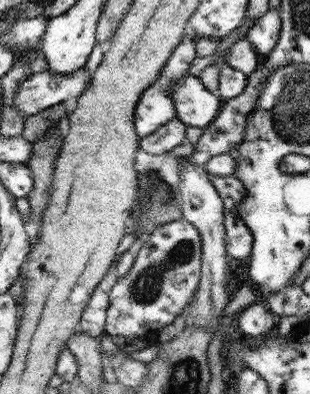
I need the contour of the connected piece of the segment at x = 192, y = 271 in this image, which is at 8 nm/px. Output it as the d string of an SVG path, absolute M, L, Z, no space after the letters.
M180 219L156 228L149 242L139 244L130 272L118 278L110 291L104 332L155 341L157 331L172 324L195 297L204 265L203 250L204 240L193 223Z

